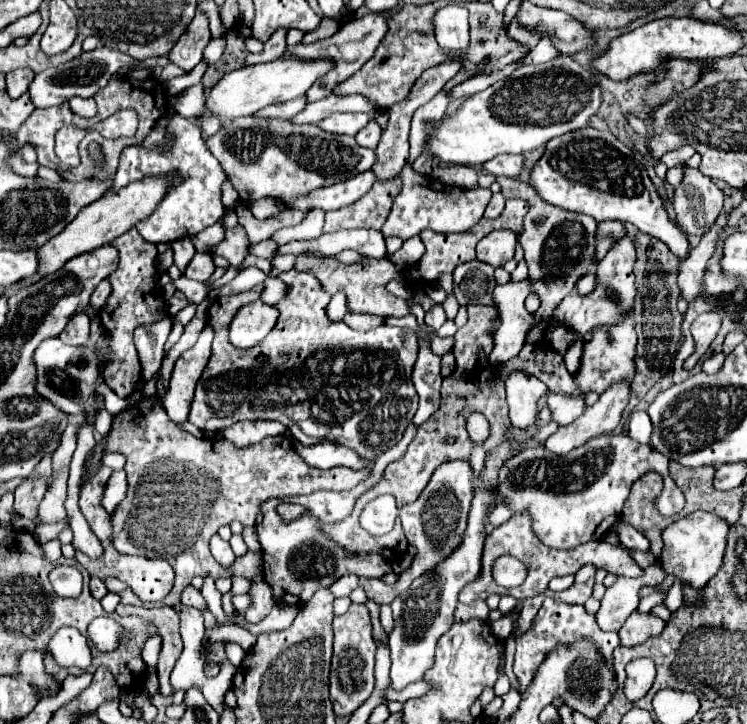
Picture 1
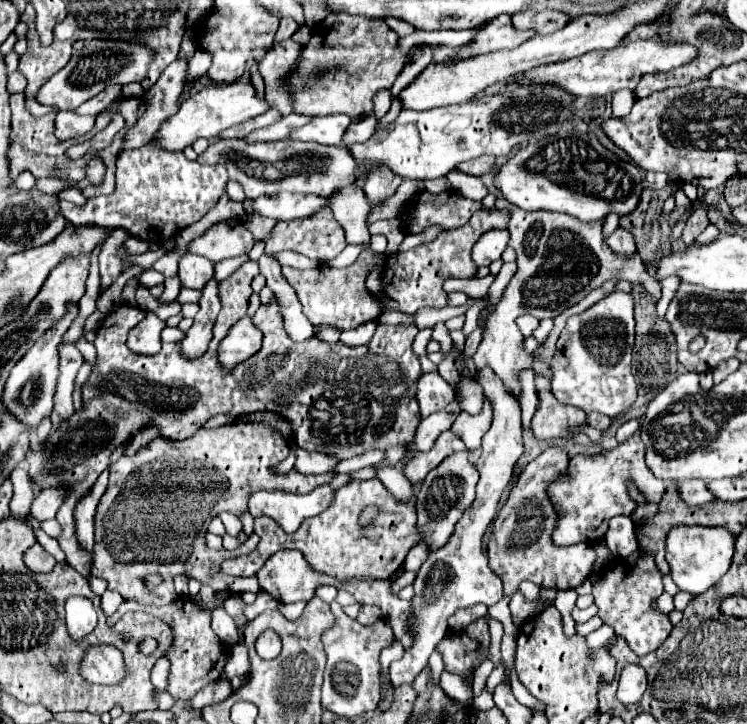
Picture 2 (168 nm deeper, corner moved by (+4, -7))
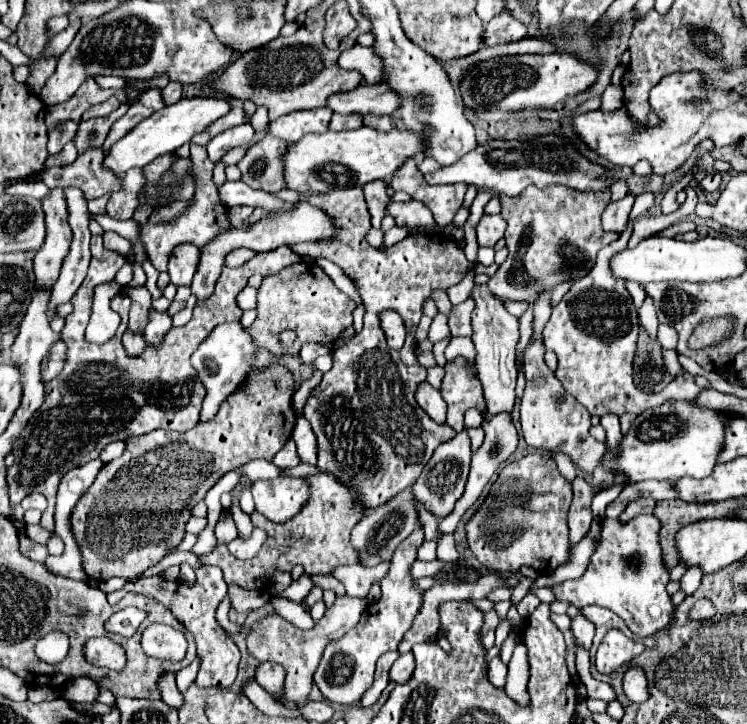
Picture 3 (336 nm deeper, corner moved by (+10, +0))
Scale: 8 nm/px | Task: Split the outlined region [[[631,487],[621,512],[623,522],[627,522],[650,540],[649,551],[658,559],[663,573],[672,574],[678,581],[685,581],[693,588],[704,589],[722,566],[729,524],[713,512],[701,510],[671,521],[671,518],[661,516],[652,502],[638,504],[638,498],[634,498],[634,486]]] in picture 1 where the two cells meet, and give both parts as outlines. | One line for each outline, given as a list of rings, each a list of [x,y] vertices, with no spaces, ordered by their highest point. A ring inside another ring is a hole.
[[[631,486],[630,495],[627,496],[621,519],[627,522],[639,532],[642,532],[650,540],[649,551],[659,559],[659,553],[663,548],[661,534],[671,522],[671,518],[661,516],[657,510],[650,504],[638,504],[638,498],[634,498],[634,486]]]
[[[697,510],[685,518],[674,518],[661,534],[663,548],[658,563],[663,573],[672,574],[693,588],[704,589],[722,566],[729,524],[713,512]]]

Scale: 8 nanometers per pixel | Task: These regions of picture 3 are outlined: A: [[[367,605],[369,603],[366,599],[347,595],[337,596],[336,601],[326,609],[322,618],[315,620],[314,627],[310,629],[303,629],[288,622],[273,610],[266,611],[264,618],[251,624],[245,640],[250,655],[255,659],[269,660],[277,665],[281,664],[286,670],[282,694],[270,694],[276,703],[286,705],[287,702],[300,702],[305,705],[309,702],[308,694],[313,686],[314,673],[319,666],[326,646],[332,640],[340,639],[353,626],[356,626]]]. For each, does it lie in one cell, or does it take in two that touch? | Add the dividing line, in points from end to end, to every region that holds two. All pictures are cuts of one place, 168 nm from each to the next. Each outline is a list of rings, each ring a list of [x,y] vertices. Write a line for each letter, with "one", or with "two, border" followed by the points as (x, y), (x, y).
A: one

